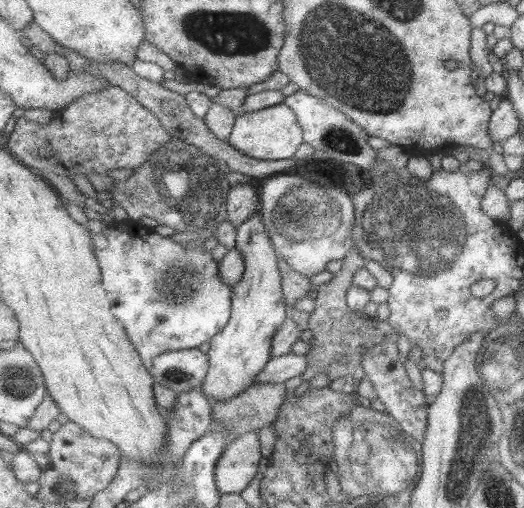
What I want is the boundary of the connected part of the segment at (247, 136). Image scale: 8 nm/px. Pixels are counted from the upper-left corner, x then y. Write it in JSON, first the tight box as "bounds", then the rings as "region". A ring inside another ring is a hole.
{"bounds":[229,103,302,160],"region":[[[277,103],[267,108],[255,111],[241,111],[229,142],[239,149],[239,152],[259,160],[281,160],[293,157],[297,146],[302,142],[302,127],[298,124],[294,112],[286,104]]]}

